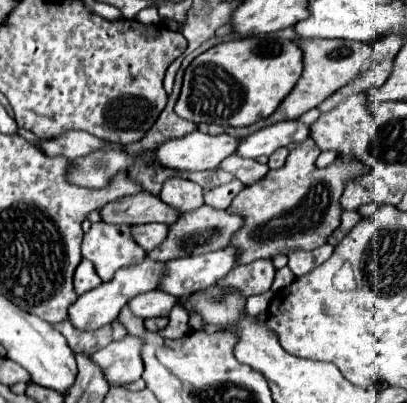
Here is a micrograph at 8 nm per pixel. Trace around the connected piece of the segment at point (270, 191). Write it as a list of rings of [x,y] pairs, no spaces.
[[[307,138],[303,144],[297,144],[289,152],[289,158],[281,168],[269,170],[261,182],[245,186],[235,196],[229,210],[241,214],[245,224],[231,240],[231,246],[241,246],[241,264],[249,264],[257,258],[291,254],[293,250],[315,250],[323,246],[331,232],[339,226],[343,212],[339,198],[347,182],[365,176],[369,168],[349,156],[337,158],[325,168],[317,168],[317,156],[317,144]]]

